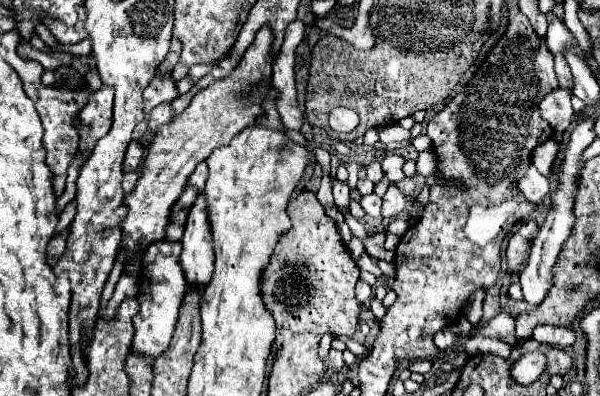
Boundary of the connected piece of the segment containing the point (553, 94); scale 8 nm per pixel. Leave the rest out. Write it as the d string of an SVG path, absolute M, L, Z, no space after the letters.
M567 89L549 91L539 103L539 113L553 127L555 133L565 133L575 113L571 107L571 91Z

